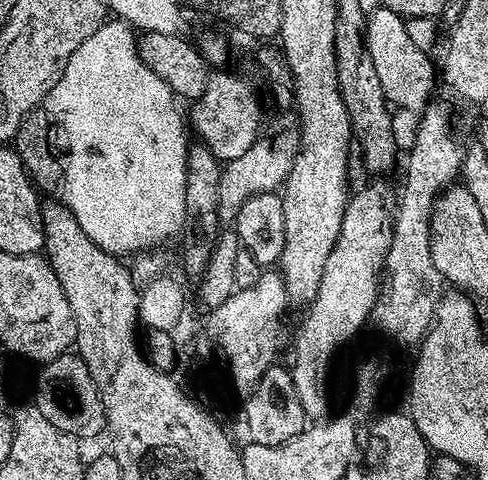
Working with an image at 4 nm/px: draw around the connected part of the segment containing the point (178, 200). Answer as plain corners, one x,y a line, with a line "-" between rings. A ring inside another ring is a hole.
106,19
101,28
95,30
95,34
91,34
91,38
87,38
87,42
83,42
79,50
75,50
75,54
71,54
71,62
67,62
67,70
63,70
63,78
55,82
51,94
47,94
43,105
44,111
48,112
56,123
57,120
61,123
61,128
65,131
65,140
69,143
69,157
64,157
63,160
63,193
65,192
63,203
71,210
79,226
83,226
83,234
87,234
87,238
91,238
95,246
114,254
122,254
121,252
141,254
146,250
153,250
149,248
171,239
177,231
182,231
185,222
185,183
187,182
187,154
190,146
190,141
185,140
187,124
183,119
183,112
177,109
176,102
178,101
173,91
167,86
167,82
163,82
163,78
159,78
159,74
150,70
137,55
137,41
138,37
134,29
130,28
124,20

